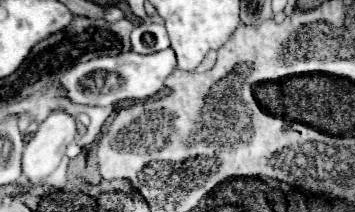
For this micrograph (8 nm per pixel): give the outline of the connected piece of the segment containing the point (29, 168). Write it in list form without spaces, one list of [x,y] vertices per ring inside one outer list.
[[[52,113],[26,143],[22,173],[30,183],[40,183],[60,165],[68,143],[76,137],[76,119],[66,113]]]

